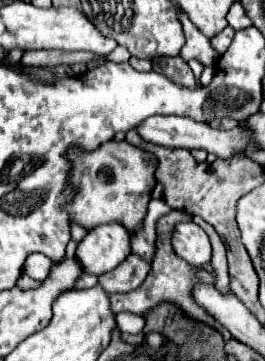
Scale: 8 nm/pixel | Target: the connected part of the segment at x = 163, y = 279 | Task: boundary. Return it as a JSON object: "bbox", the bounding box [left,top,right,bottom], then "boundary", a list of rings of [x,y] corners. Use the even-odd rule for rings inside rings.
{"bbox":[111,211,231,343],"boundary":[[[169,211],[167,215],[163,215],[159,221],[157,221],[157,243],[155,243],[155,259],[151,263],[151,271],[145,279],[145,283],[129,293],[115,293],[111,295],[111,311],[113,313],[119,313],[119,311],[131,311],[131,313],[139,313],[143,315],[143,311],[151,311],[151,307],[155,307],[155,303],[179,303],[179,307],[183,307],[183,311],[187,311],[187,315],[191,315],[191,319],[199,319],[201,323],[217,329],[225,343],[231,339],[231,333],[227,333],[227,329],[223,325],[219,325],[211,315],[207,315],[199,305],[195,305],[195,301],[191,299],[191,287],[197,283],[197,281],[205,281],[205,283],[211,283],[213,281],[213,275],[209,275],[205,269],[199,269],[199,267],[191,267],[189,263],[185,263],[183,259],[179,259],[179,255],[175,257],[173,253],[173,245],[171,245],[171,237],[173,237],[173,229],[177,223],[181,221],[191,221],[191,215],[187,213],[181,213],[181,211]]]}

